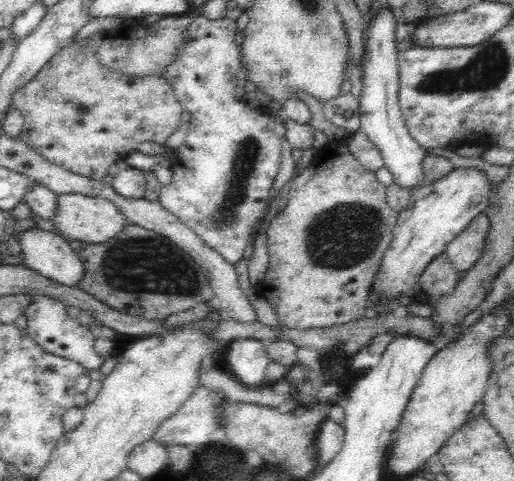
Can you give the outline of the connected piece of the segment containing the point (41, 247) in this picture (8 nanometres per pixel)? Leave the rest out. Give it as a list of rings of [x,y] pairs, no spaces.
[[[30,227],[22,229],[17,234],[17,241],[20,245],[21,254],[23,254],[23,265],[45,278],[54,280],[64,286],[75,287],[78,280],[82,280],[84,267],[81,258],[74,252],[70,241],[56,231]]]

